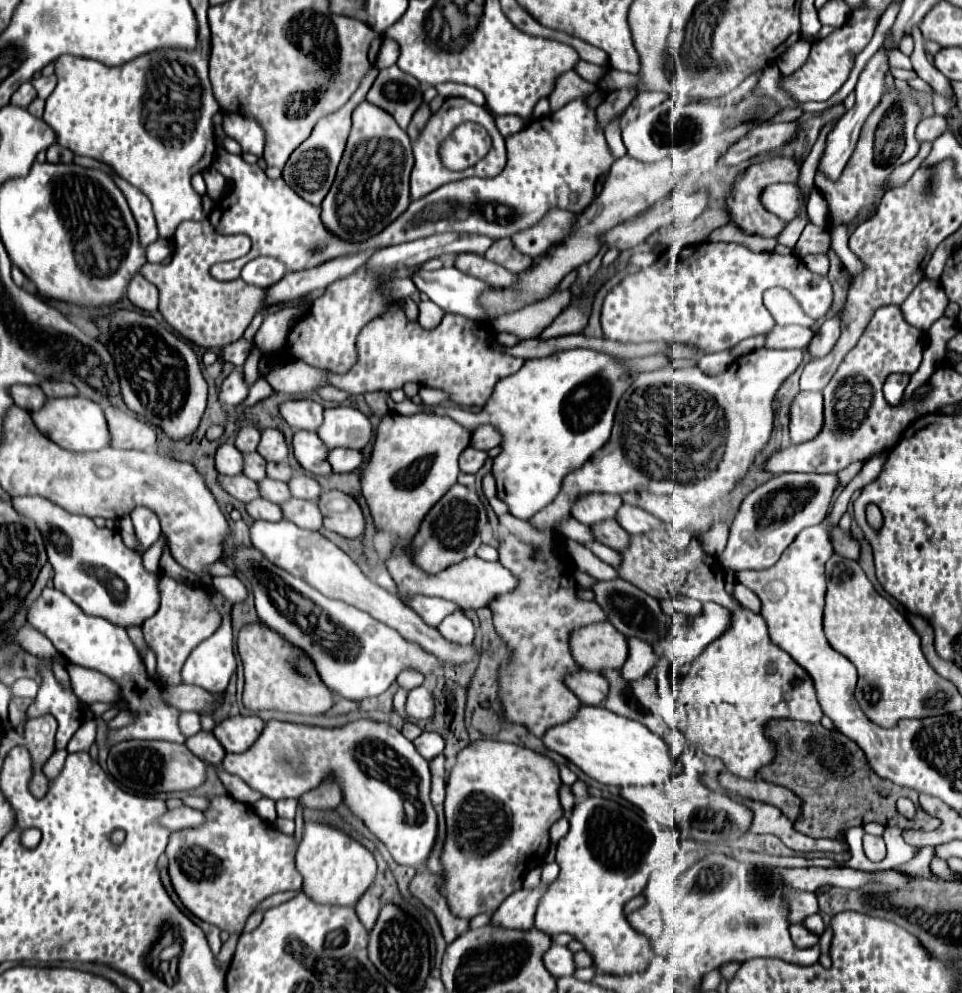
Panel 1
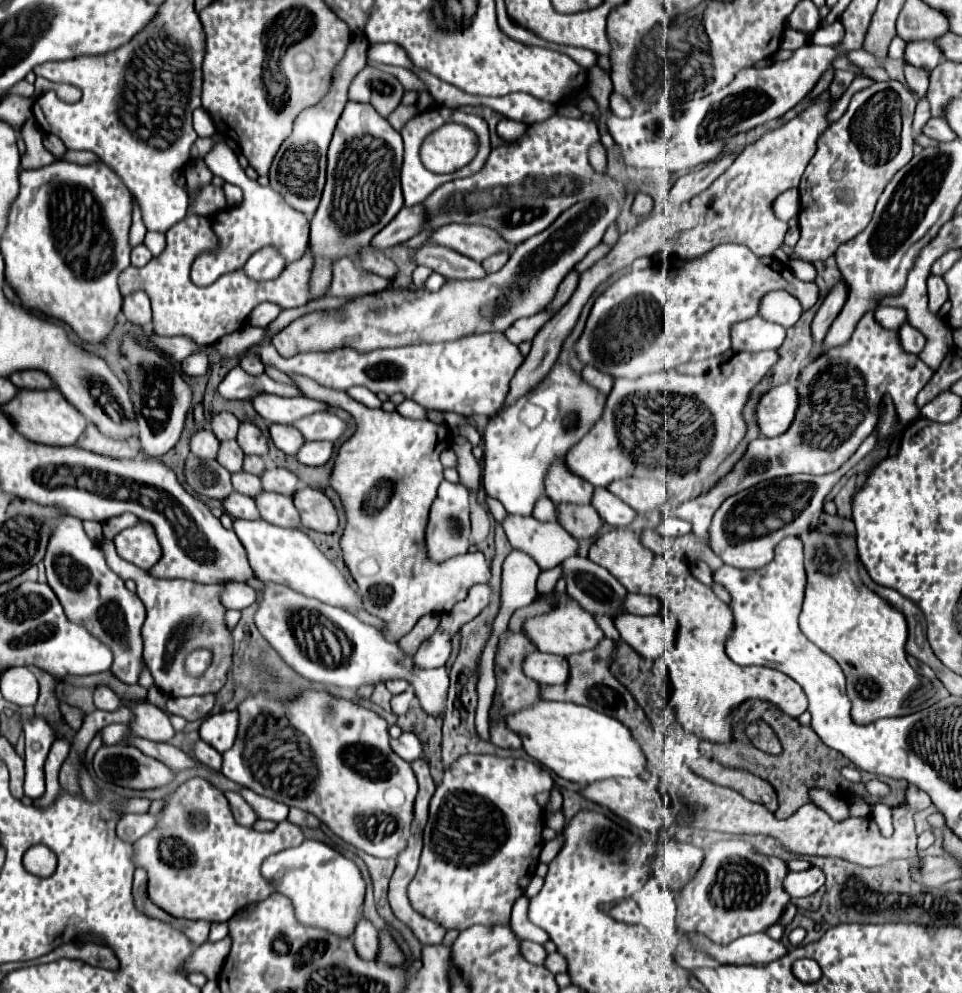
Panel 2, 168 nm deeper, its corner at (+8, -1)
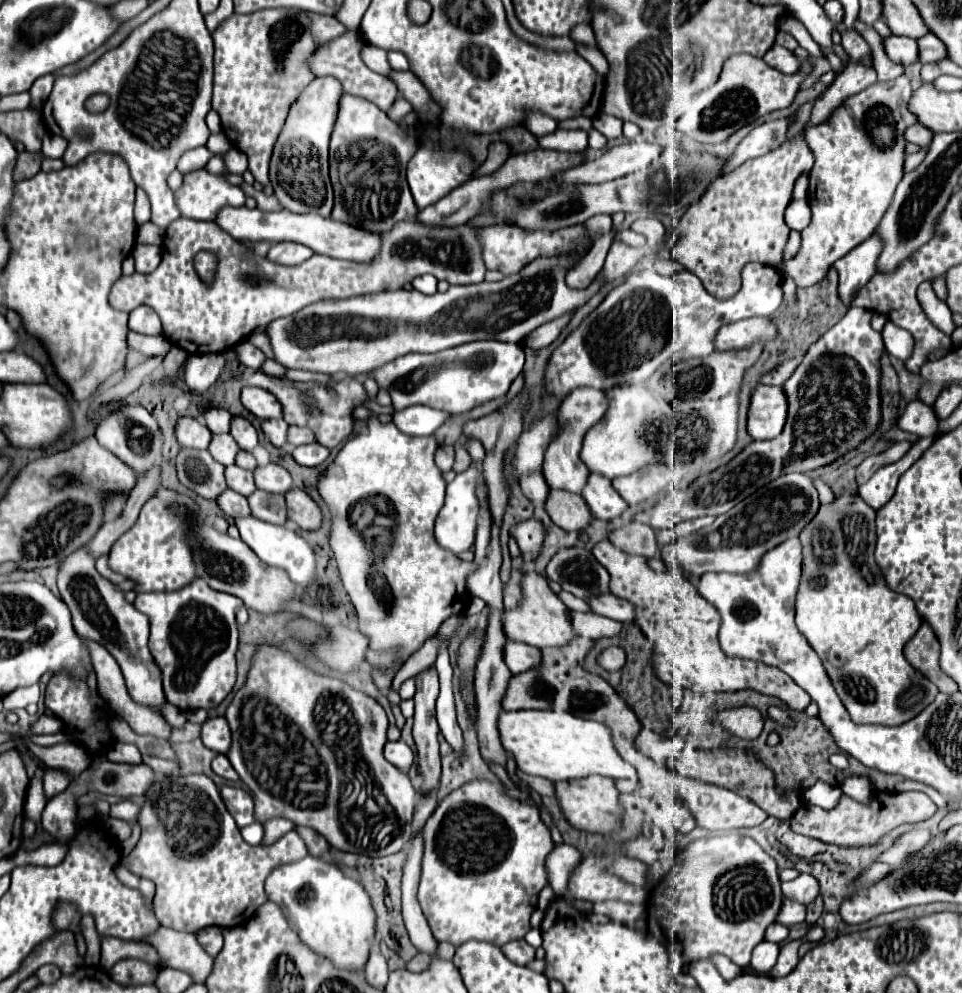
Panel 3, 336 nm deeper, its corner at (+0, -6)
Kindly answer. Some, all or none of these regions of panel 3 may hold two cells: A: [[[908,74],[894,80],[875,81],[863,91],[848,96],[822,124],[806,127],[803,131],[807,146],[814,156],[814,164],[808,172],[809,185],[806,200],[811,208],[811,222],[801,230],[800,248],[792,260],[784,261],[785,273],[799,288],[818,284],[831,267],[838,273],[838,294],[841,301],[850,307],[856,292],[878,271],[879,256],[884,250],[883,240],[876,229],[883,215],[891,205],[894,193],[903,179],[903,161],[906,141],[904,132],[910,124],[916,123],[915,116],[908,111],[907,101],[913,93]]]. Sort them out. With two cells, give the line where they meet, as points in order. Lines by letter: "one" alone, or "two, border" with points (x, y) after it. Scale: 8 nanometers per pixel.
A: two, border (875, 231), (843, 255), (834, 266)

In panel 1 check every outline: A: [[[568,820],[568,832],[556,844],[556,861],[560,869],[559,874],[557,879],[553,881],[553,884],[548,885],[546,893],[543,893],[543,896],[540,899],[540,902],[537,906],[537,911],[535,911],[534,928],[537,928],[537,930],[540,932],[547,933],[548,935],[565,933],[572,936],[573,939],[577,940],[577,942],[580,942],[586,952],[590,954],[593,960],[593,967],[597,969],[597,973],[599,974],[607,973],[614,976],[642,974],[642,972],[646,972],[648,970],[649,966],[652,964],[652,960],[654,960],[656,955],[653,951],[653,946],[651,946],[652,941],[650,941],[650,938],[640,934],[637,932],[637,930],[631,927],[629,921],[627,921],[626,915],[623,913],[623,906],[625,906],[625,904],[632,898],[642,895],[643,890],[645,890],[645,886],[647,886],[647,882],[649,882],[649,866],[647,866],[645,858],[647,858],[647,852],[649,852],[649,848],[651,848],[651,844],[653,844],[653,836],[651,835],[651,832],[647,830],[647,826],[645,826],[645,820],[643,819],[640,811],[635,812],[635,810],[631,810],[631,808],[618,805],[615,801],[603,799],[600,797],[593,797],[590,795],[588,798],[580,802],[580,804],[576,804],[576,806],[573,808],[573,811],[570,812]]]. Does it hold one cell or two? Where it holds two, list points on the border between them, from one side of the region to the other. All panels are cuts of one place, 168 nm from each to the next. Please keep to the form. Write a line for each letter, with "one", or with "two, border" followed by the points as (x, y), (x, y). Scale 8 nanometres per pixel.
A: one

